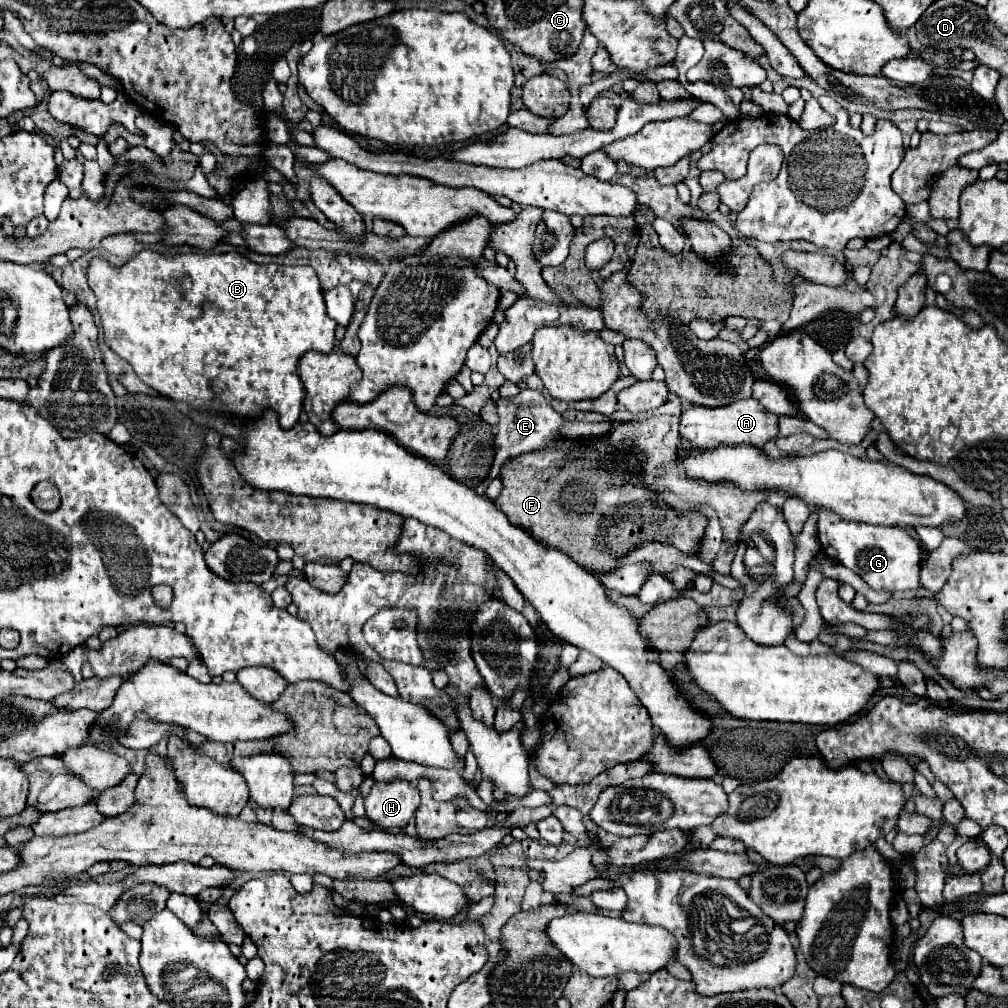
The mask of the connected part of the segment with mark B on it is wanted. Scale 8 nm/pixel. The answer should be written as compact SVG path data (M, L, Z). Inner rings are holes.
M151 250L139 252L133 260L123 264L121 268L109 266L105 260L93 258L89 264L89 286L97 296L97 310L101 316L101 326L105 334L105 344L119 354L123 360L127 360L135 374L153 390L159 394L165 394L173 400L179 402L199 402L211 410L217 412L227 412L235 414L237 418L249 418L259 414L265 408L273 408L279 414L279 424L283 428L293 428L299 420L299 414L303 410L303 400L305 400L305 386L301 378L297 376L297 362L299 358L309 352L309 350L319 350L319 352L333 352L335 350L335 326L337 322L331 320L325 312L325 302L323 302L323 290L319 284L319 276L311 266L283 266L274 262L267 264L257 264L247 260L239 252L227 252L227 254L206 254L188 253L179 256L165 256L157 254Z

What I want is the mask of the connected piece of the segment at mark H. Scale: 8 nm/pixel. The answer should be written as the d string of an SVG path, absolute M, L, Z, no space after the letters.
M395 780L389 784L375 782L365 798L365 814L381 830L403 830L415 816L417 808L419 790L405 780Z

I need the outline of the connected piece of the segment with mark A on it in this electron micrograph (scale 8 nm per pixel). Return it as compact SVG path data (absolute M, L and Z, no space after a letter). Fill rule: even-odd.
M739 400L729 406L721 408L707 408L707 406L691 406L681 414L679 420L679 436L691 444L693 448L715 448L719 444L737 446L749 444L755 448L763 448L763 444L777 436L777 416L767 412L759 406L757 400Z

